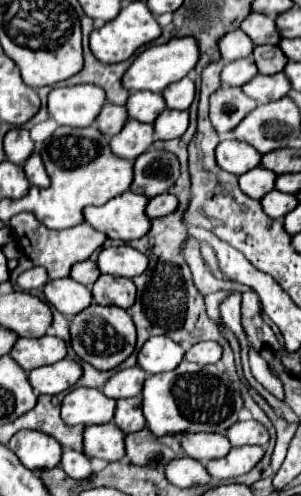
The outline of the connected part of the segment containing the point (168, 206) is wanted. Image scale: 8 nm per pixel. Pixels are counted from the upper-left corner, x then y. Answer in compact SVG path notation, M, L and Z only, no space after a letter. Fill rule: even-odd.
M159 194L155 198L149 200L147 204L147 216L149 218L161 218L161 216L167 216L171 212L175 212L179 206L179 200L173 196L173 194Z

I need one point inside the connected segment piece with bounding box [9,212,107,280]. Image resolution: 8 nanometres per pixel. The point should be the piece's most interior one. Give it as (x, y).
(57, 250)

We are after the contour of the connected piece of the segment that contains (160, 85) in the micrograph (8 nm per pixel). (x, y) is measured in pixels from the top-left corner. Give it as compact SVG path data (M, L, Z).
M193 36L187 38L173 38L167 44L161 46L151 46L145 52L141 52L137 56L137 60L131 64L131 68L125 72L123 76L123 84L125 88L129 88L131 92L137 90L149 90L149 92L163 92L169 84L185 78L197 64L197 56L199 56L199 48L197 48L197 40L193 40Z

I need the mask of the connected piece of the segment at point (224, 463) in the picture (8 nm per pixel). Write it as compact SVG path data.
M261 446L231 448L231 452L225 458L211 460L205 468L213 478L229 480L229 478L237 478L237 476L243 476L249 470L253 470L261 462L263 454L265 454L265 450Z

